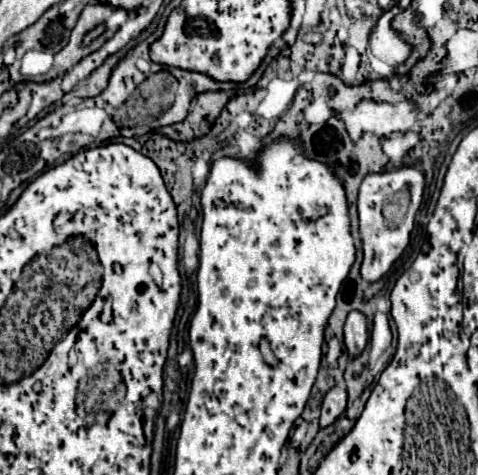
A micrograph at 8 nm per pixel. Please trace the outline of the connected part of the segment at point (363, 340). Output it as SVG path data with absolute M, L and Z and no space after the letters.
M352 311L346 319L344 325L344 347L348 351L350 359L360 357L368 343L368 327L366 327L366 317L360 311Z

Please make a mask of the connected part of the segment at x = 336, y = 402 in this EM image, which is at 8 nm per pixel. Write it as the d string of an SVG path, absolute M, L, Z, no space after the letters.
M342 387L330 389L322 401L320 427L332 425L344 411L346 411L346 389L342 389Z

